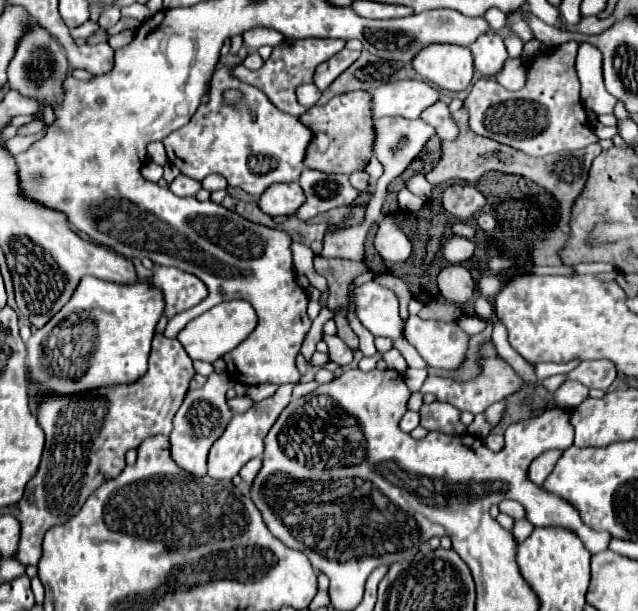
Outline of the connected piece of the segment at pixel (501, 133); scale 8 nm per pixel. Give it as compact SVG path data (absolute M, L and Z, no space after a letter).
M566 41L552 51L540 53L528 69L526 87L520 91L506 91L494 79L478 79L464 101L470 131L532 157L584 149L590 143L598 143L580 99L580 83L574 71L576 49L578 41Z

